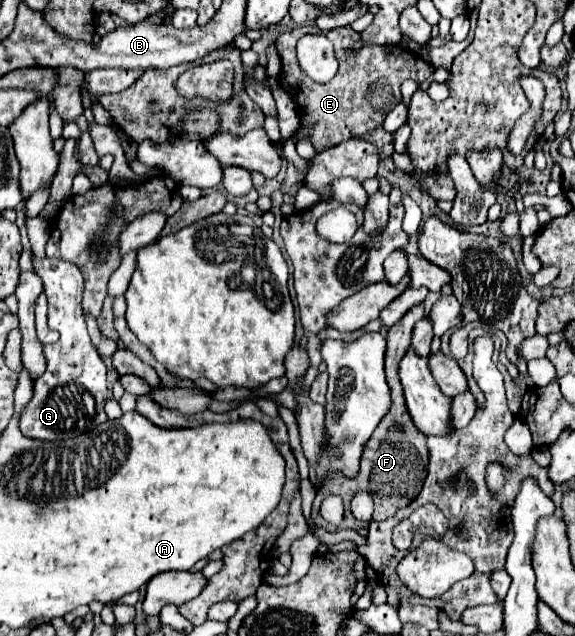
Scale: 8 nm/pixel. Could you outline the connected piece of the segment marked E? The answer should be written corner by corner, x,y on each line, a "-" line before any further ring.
300,27
288,33
282,33
276,39
276,49
282,59
282,75
280,87
288,91
294,99
298,91
304,91
304,115
300,119
300,129
296,137
308,135
314,143
316,151
324,151
342,141
366,135
368,131
380,127
386,113
400,103
400,85
406,79
414,79
418,85
424,83
436,69
418,55
402,49
400,45
364,45
358,51
348,51
350,45
360,41
360,33
352,27
338,29
338,61
340,69
330,83
312,81
296,61
296,43
306,33
320,33
314,27

